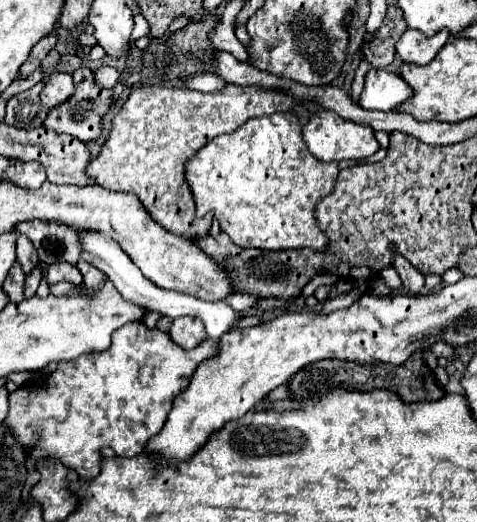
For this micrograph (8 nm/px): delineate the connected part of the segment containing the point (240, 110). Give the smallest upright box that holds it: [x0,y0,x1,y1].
[86,85,314,239]

